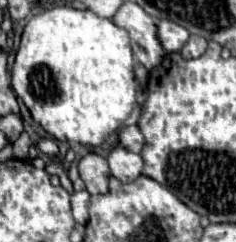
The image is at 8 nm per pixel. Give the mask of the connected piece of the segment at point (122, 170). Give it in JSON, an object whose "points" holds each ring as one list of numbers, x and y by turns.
{"points":[[116,147,108,155,108,163,110,163,110,173,122,183,130,183,142,173,142,157,132,151,126,151,124,147]]}

